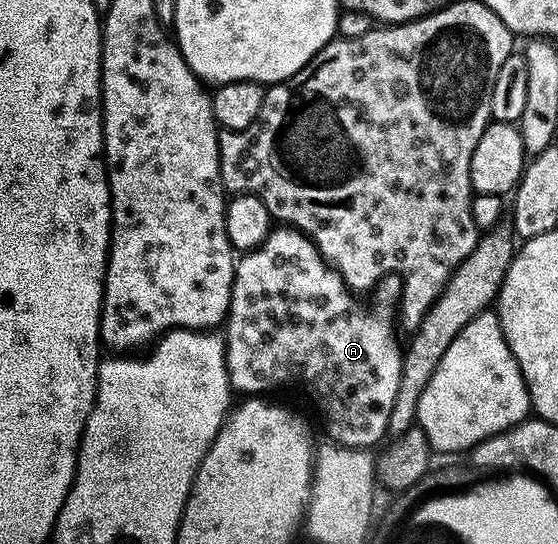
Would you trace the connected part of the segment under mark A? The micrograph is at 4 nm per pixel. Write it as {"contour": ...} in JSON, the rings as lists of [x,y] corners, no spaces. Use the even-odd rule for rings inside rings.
{"contour":[[[286,226],[272,227],[271,233],[252,252],[242,253],[238,257],[235,266],[235,280],[231,291],[231,309],[227,312],[225,321],[225,362],[227,363],[227,376],[231,380],[231,387],[236,393],[247,392],[248,397],[255,398],[260,394],[271,394],[274,388],[283,388],[287,383],[300,384],[305,391],[311,395],[313,403],[319,407],[319,412],[323,415],[323,424],[327,427],[327,432],[332,436],[336,445],[344,448],[362,448],[364,450],[374,449],[374,444],[382,436],[388,435],[389,414],[393,410],[393,398],[397,398],[397,385],[401,382],[401,366],[403,365],[403,348],[401,342],[395,337],[395,328],[391,325],[393,320],[392,309],[396,307],[398,295],[401,291],[400,285],[395,282],[383,282],[374,289],[373,297],[379,305],[376,312],[366,312],[363,308],[355,308],[353,293],[347,284],[339,277],[339,273],[324,260],[323,255],[315,248],[312,240],[304,236],[296,228]]]}

